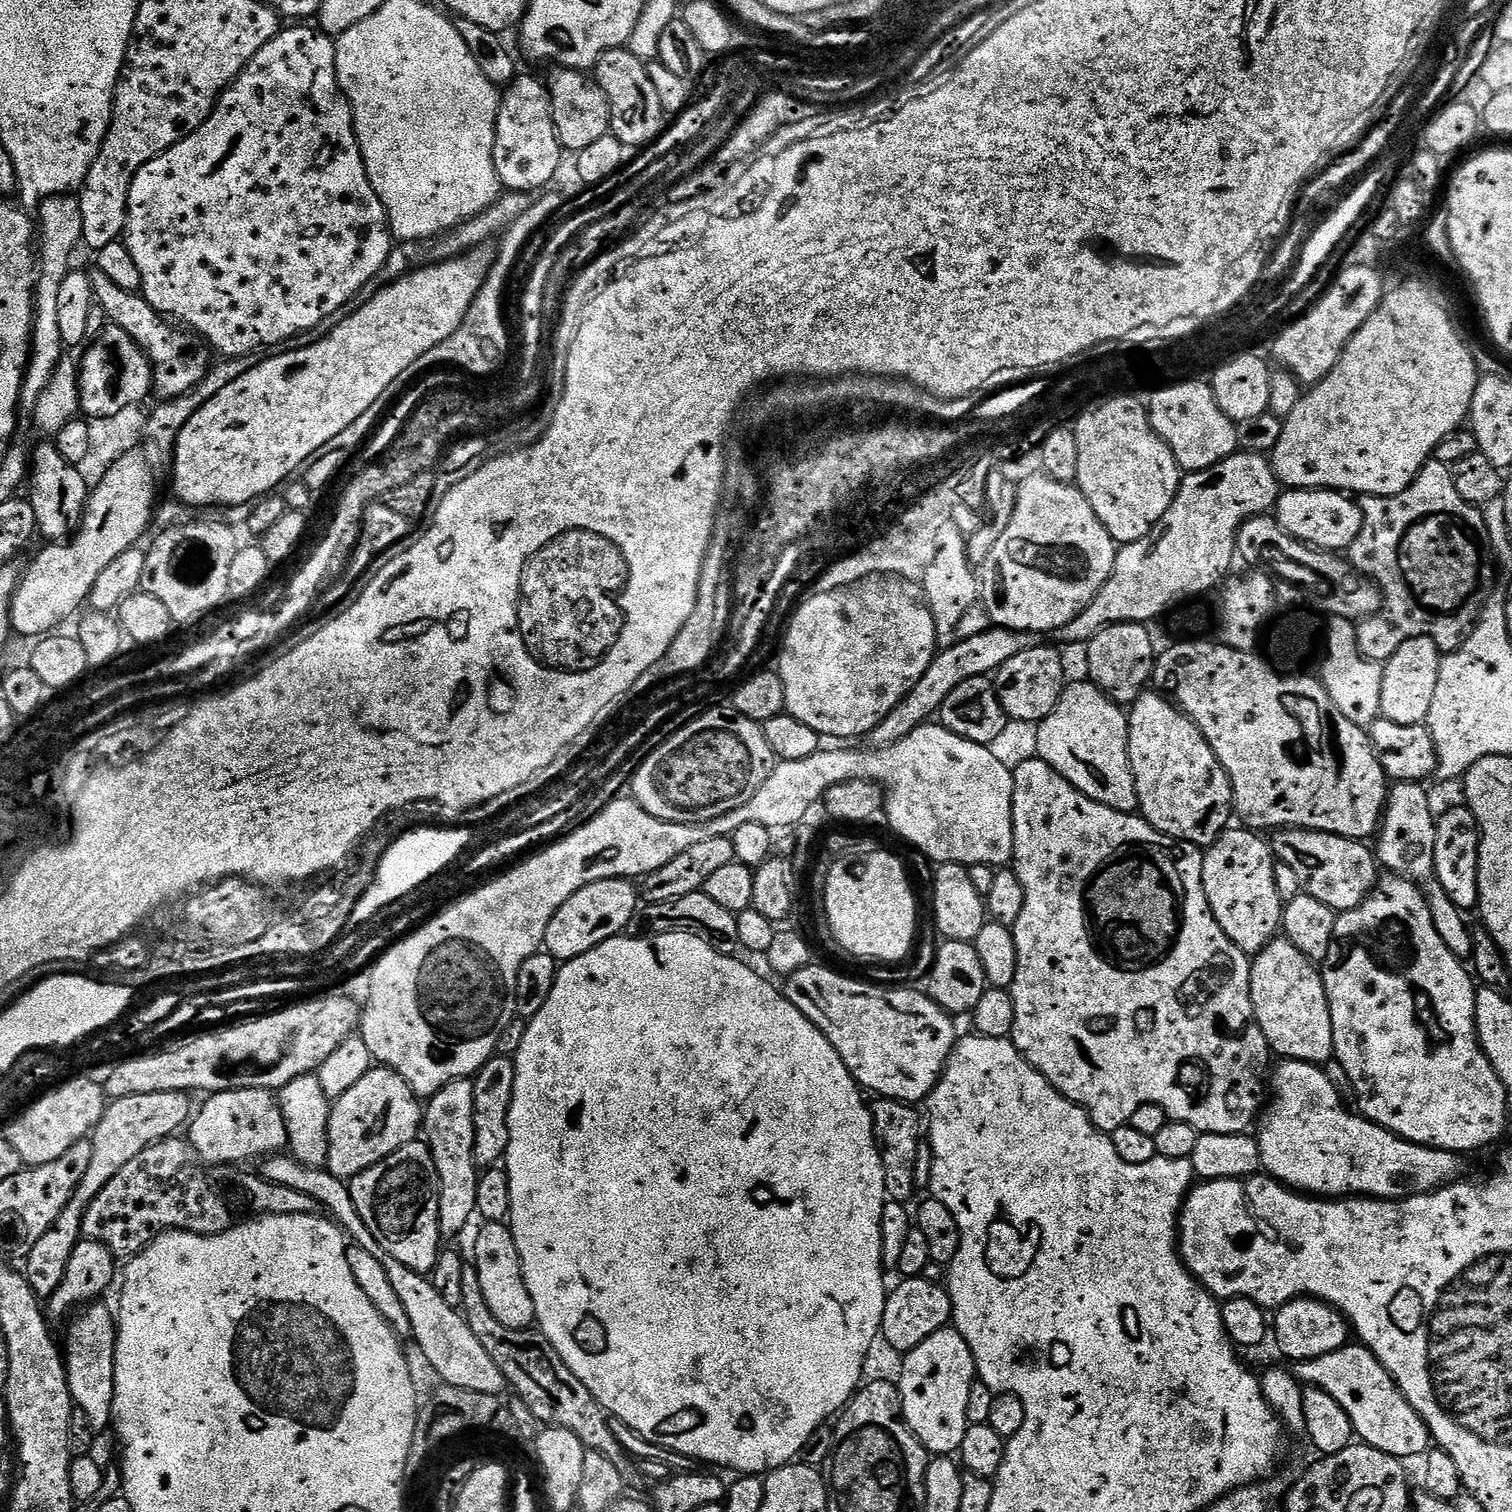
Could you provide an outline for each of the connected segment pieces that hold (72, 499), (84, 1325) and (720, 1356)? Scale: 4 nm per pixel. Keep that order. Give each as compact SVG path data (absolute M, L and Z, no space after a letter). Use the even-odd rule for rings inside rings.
M44 442L37 448L33 447L30 452L30 488L32 493L30 499L34 506L34 514L38 518L37 533L41 537L45 536L48 542L64 542L76 535L80 531L80 524L84 521L84 512L88 509L88 497L90 495L90 484L84 481L84 476L77 465L66 462L62 454L58 454L55 443Z
M93 1302L87 1305L72 1322L73 1324L68 1328L68 1348L66 1344L66 1351L63 1353L72 1403L75 1407L82 1409L94 1429L101 1430L104 1427L107 1429L112 1422L112 1407L114 1406L118 1320L113 1309L111 1312L104 1302Z
M621 934L602 942L594 950L573 960L565 960L559 965L554 990L550 990L550 999L546 1001L546 1006L542 1006L542 1010L538 1010L536 1017L528 1021L526 1038L522 1038L522 1046L517 1050L514 1059L514 1094L508 1119L510 1142L502 1161L510 1188L510 1208L506 1220L512 1229L526 1290L530 1290L530 1298L534 1302L539 1331L552 1343L554 1350L558 1350L562 1362L566 1362L566 1366L579 1378L582 1386L586 1386L586 1390L594 1394L594 1398L604 1407L609 1417L620 1419L646 1442L658 1442L658 1446L666 1446L671 1452L686 1454L704 1466L733 1468L736 1474L767 1474L776 1468L783 1468L785 1464L793 1463L810 1436L819 1427L827 1425L856 1395L862 1384L866 1354L869 1353L874 1338L881 1335L884 1322L886 1269L882 1262L882 1210L888 1194L884 1167L872 1129L869 1101L864 1101L865 1093L850 1074L846 1062L842 1062L838 1050L834 1050L826 1034L822 1034L822 1030L818 1030L818 1026L814 1026L814 1022L810 1022L810 1018L806 1018L806 1014L802 1014L798 1006L794 1006L784 997L783 991L777 985L775 988L770 981L763 980L750 965L743 964L740 958L723 956L718 950L702 942L702 938L694 938L694 934Z

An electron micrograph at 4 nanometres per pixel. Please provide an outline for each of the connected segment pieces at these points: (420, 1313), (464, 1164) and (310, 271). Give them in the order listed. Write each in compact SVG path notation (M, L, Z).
M286 1154L269 1157L265 1164L265 1168L262 1169L265 1180L310 1194L316 1203L322 1205L323 1211L347 1233L351 1243L370 1250L370 1254L374 1254L374 1258L382 1262L386 1274L390 1274L390 1283L394 1285L398 1299L402 1301L402 1306L406 1309L406 1318L410 1318L411 1339L416 1340L425 1362L444 1379L441 1381L447 1387L478 1390L478 1394L494 1394L495 1396L503 1393L506 1381L502 1370L498 1370L494 1358L486 1354L482 1342L474 1338L474 1330L470 1330L463 1315L446 1304L445 1298L427 1275L402 1266L402 1262L398 1262L398 1258L394 1258L394 1254L390 1254L390 1250L386 1250L386 1246L382 1246L378 1238L370 1234L366 1222L362 1222L362 1214L358 1214L358 1206L354 1206L352 1189L345 1181L327 1169L304 1166Z
M471 1079L455 1080L427 1101L422 1112L422 1132L434 1158L440 1183L438 1222L441 1237L456 1236L477 1215L481 1173L474 1158L474 1083Z
M316 26L292 27L296 28L285 27L270 42L266 42L264 49L244 67L235 84L224 91L202 127L138 170L128 195L128 221L122 242L130 250L130 258L134 258L134 263L138 265L144 300L150 302L152 309L161 317L179 322L185 329L203 336L224 358L259 353L282 344L300 332L310 331L324 318L335 317L336 311L346 307L363 290L364 284L371 285L375 281L378 270L382 270L394 247L388 213L370 182L360 153L360 143L352 121L352 106L338 82L336 40Z

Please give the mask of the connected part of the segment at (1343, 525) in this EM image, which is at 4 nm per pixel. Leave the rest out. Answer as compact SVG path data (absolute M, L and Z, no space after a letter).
M1290 488L1281 491L1274 509L1280 529L1303 544L1325 552L1343 553L1362 530L1362 510L1351 495L1331 488Z

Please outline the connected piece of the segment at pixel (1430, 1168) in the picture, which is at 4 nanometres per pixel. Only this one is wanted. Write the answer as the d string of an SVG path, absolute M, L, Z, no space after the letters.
M1281 1059L1279 1063L1270 1076L1270 1099L1263 1109L1258 1135L1260 1163L1276 1183L1321 1198L1405 1200L1408 1196L1421 1196L1446 1184L1457 1183L1463 1177L1460 1176L1464 1172L1464 1164L1460 1161L1463 1159L1457 1153L1404 1140L1362 1114L1347 1112L1340 1105L1342 1097L1330 1086L1323 1067L1301 1060Z

